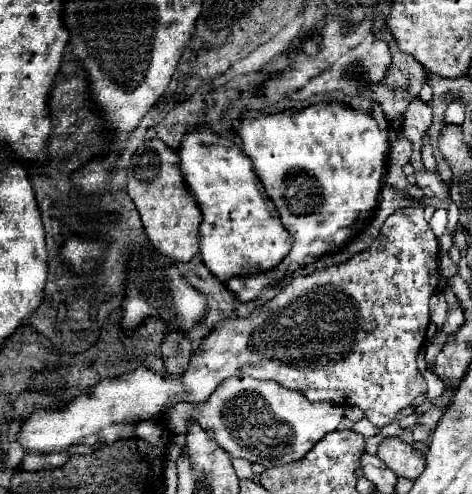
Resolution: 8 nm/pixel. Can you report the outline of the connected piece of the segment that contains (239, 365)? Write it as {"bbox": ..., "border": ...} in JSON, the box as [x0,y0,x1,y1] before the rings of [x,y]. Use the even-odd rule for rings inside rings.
{"bbox":[16,208,440,454],"border":[[[400,208],[396,210],[392,216],[386,218],[380,236],[370,244],[368,250],[354,254],[348,262],[342,262],[338,266],[330,266],[330,268],[322,268],[322,270],[314,270],[306,276],[296,276],[276,298],[272,298],[270,302],[266,302],[264,306],[256,308],[250,316],[240,318],[240,316],[230,316],[230,318],[222,318],[214,324],[214,328],[208,332],[208,336],[200,342],[200,346],[192,352],[190,356],[190,366],[186,372],[182,372],[180,376],[170,376],[170,374],[160,374],[160,372],[152,372],[146,366],[138,366],[136,370],[118,376],[118,378],[104,378],[100,380],[92,392],[88,394],[80,394],[76,396],[72,402],[68,402],[68,406],[60,408],[60,410],[36,410],[20,428],[20,432],[16,434],[18,444],[24,448],[26,454],[52,454],[52,452],[68,452],[72,446],[88,446],[88,448],[102,448],[102,446],[112,446],[116,440],[122,438],[132,438],[134,436],[134,428],[138,422],[142,420],[158,420],[164,416],[164,412],[168,408],[172,408],[178,402],[206,402],[208,396],[218,388],[218,384],[230,376],[238,376],[238,374],[246,374],[252,376],[256,380],[272,380],[278,382],[290,390],[302,390],[302,394],[310,400],[310,402],[320,402],[320,400],[332,400],[334,404],[342,404],[342,406],[358,406],[362,408],[364,416],[376,424],[378,428],[382,428],[384,424],[390,424],[396,420],[396,414],[410,406],[422,392],[426,392],[426,380],[422,378],[422,374],[416,368],[416,358],[420,354],[420,348],[424,346],[426,340],[426,328],[430,324],[430,298],[438,292],[440,286],[440,268],[438,268],[438,254],[440,254],[440,246],[438,246],[438,238],[434,236],[432,228],[428,226],[426,218],[424,218],[424,208]]]}

